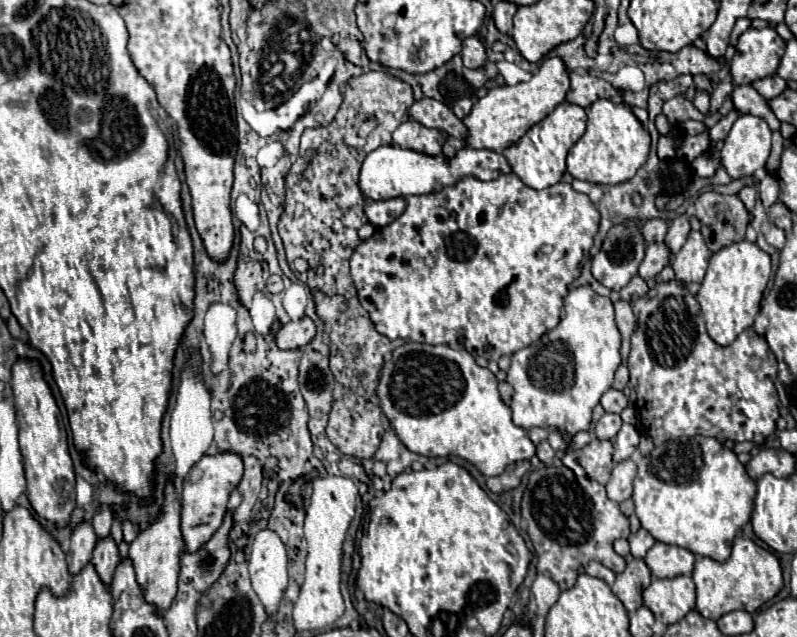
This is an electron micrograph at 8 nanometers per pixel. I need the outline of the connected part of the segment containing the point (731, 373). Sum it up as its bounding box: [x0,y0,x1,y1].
[628,281,778,445]

